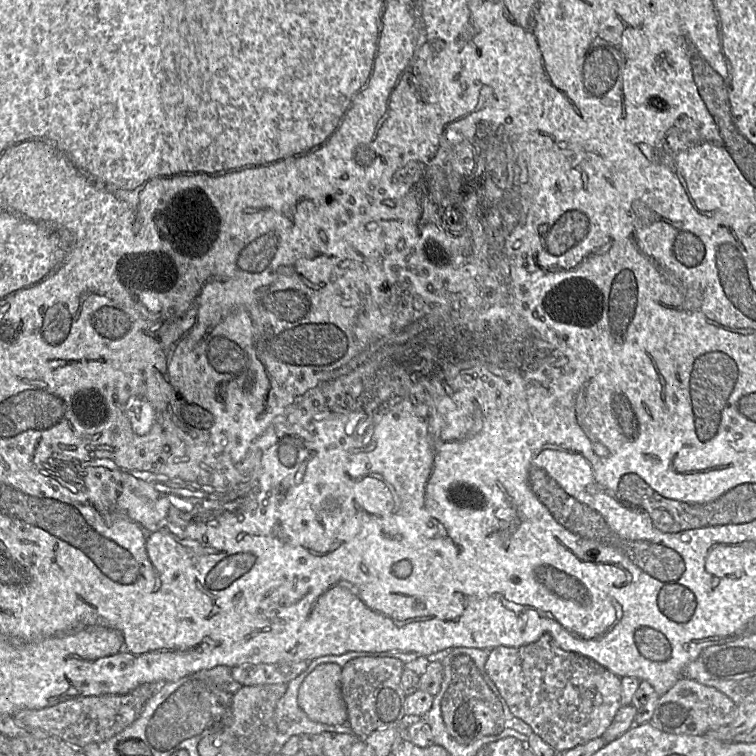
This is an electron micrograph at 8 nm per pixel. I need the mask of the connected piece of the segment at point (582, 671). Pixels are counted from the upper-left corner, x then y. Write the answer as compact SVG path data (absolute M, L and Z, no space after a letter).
M548 634L524 646L491 649L485 673L495 684L511 713L527 723L557 753L602 737L623 705L620 677L591 658L561 649Z

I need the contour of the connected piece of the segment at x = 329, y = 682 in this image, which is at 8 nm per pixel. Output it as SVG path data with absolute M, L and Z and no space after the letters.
M322 663L300 685L297 702L312 721L327 725L346 723L347 707L341 691L341 671L336 663Z

